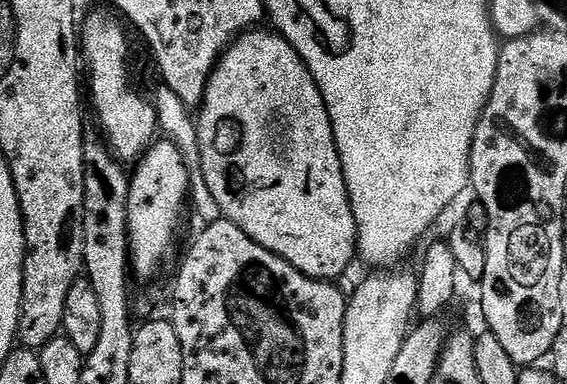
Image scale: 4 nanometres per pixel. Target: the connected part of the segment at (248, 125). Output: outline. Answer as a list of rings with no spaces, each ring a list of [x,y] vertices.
[[[249,30],[237,36],[223,56],[216,61],[216,68],[210,74],[208,84],[204,87],[204,100],[198,106],[198,115],[195,117],[196,130],[198,132],[198,150],[200,151],[200,169],[214,194],[215,201],[220,207],[220,215],[225,220],[234,222],[243,232],[258,246],[270,250],[276,256],[281,256],[290,266],[294,266],[302,274],[313,276],[315,280],[326,280],[329,282],[339,281],[339,276],[347,270],[358,256],[356,246],[356,223],[352,213],[352,203],[348,197],[348,187],[344,181],[342,162],[338,154],[338,146],[334,138],[334,130],[330,122],[330,114],[326,110],[326,102],[305,66],[304,60],[296,53],[294,46],[285,40],[279,32],[269,30]]]

